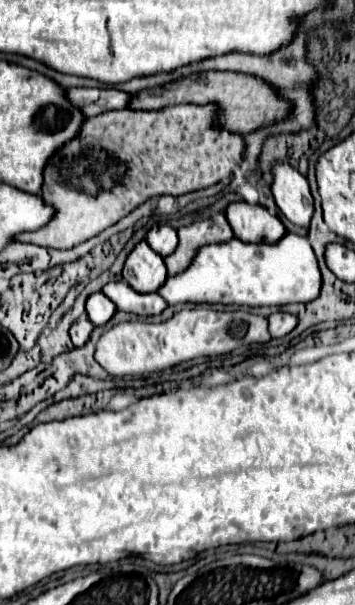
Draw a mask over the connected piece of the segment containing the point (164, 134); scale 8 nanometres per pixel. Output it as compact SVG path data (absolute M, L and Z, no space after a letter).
M174 105L158 111L136 111L136 109L118 109L100 113L84 121L84 129L76 139L64 145L44 169L44 189L42 197L56 205L56 217L44 225L40 231L22 233L16 241L44 245L54 249L76 247L90 237L96 237L110 225L118 223L138 205L160 197L160 195L186 195L198 189L206 189L228 179L246 153L246 141L240 133L230 133L216 125L220 107L212 105Z

